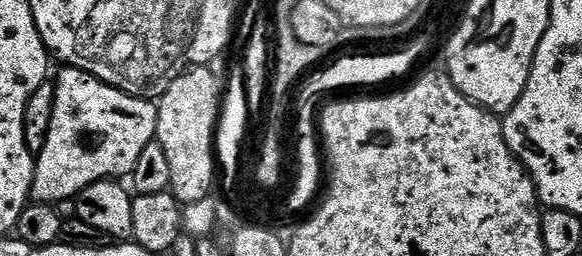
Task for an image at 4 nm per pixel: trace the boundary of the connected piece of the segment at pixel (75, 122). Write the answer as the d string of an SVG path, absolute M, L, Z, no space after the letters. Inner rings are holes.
M65 66L60 70L62 72L55 77L57 93L55 94L55 114L51 116L51 130L47 130L47 142L43 142L43 150L36 153L35 156L37 165L35 166L32 195L32 199L38 204L52 204L54 206L57 205L60 200L72 200L80 196L84 188L100 180L128 177L130 173L132 173L135 162L139 162L139 154L143 154L143 149L145 149L148 144L154 143L157 134L157 105L154 101L128 96L123 90L112 88L110 84L105 84L102 80L95 78L89 72L83 71L82 68Z

